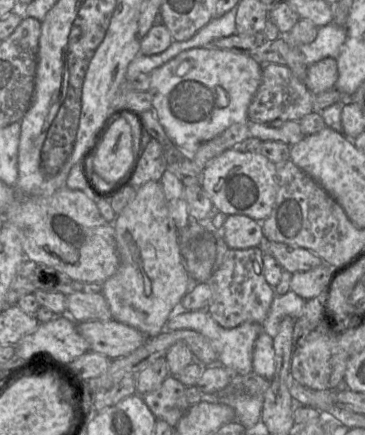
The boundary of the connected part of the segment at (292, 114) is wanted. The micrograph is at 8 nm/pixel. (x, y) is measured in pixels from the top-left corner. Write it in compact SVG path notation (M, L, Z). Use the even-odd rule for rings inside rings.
M262 65L262 80L253 97L248 118L256 122L269 122L273 120L299 121L313 112L313 94L287 65Z

